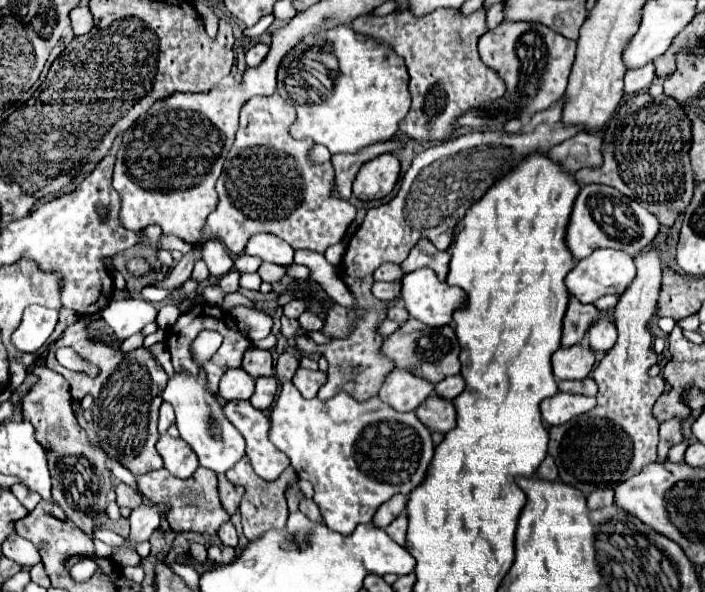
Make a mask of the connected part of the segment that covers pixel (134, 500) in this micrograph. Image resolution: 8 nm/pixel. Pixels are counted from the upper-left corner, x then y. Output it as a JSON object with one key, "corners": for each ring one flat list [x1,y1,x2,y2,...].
{"corners":[[119,482,117,486,117,504,119,506,129,506,131,510,137,508,141,504,141,496,137,494,137,490,125,482]]}

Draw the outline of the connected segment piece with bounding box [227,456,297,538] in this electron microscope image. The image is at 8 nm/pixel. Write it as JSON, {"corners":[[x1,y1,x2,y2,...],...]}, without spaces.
{"corners":[[243,456,229,472,227,478,231,482,243,484,245,494,241,502,253,504,253,518,255,518,255,538,265,534,265,530,283,530,287,522,287,502,285,502,285,488,289,482,297,482,295,470,289,466,279,480,265,482,261,480,247,456]]}

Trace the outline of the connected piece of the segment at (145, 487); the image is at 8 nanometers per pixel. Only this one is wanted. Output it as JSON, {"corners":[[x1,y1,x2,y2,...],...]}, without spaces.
{"corners":[[159,468,159,470,145,472,141,476,135,476,135,482,137,482,137,488,141,490,141,494,145,498,149,498,151,502,169,502,171,504,167,520,175,532,215,534,219,530,219,526,225,520,229,520,229,514,225,512,225,508,221,506,221,500,219,500,217,474,209,472,207,468,197,468,197,472,187,480,175,478,169,470]]}

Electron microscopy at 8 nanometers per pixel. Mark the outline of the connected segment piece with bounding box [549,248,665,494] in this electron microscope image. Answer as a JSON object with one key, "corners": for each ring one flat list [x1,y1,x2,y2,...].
{"corners":[[657,248,641,252,641,256,635,258,637,276,615,306,619,338,591,374,599,384,597,406,587,416,581,414,567,424,549,428,549,454,555,458,559,478,577,486,583,494,593,492,593,488,615,488,629,476,641,472,643,466,657,462,659,420,651,410,663,394,665,380,661,376,647,374,649,368,657,364,647,322,657,312,661,264,663,260]]}

